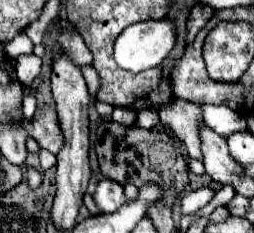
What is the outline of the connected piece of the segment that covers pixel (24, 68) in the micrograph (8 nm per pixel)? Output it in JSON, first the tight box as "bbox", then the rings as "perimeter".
{"bbox":[16,55,42,89],"perimeter":[[[20,55],[18,61],[20,61],[20,65],[16,67],[16,77],[22,83],[22,87],[28,89],[32,85],[32,81],[40,75],[42,61],[36,55]]]}

